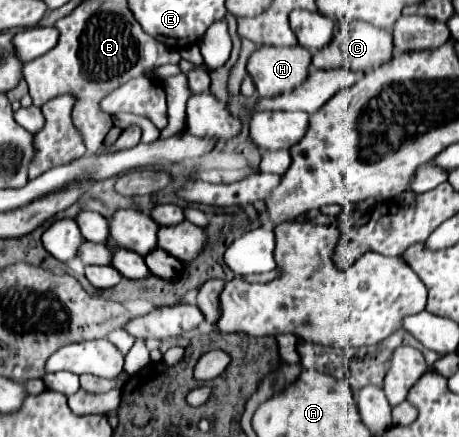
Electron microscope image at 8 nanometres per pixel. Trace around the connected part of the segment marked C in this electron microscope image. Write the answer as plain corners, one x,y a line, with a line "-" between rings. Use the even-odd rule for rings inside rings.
347,21
339,23
337,35
329,47
317,51
313,55
315,69
331,69
331,67
345,67
355,73
369,73
393,59
393,33
385,29
377,29
363,21

